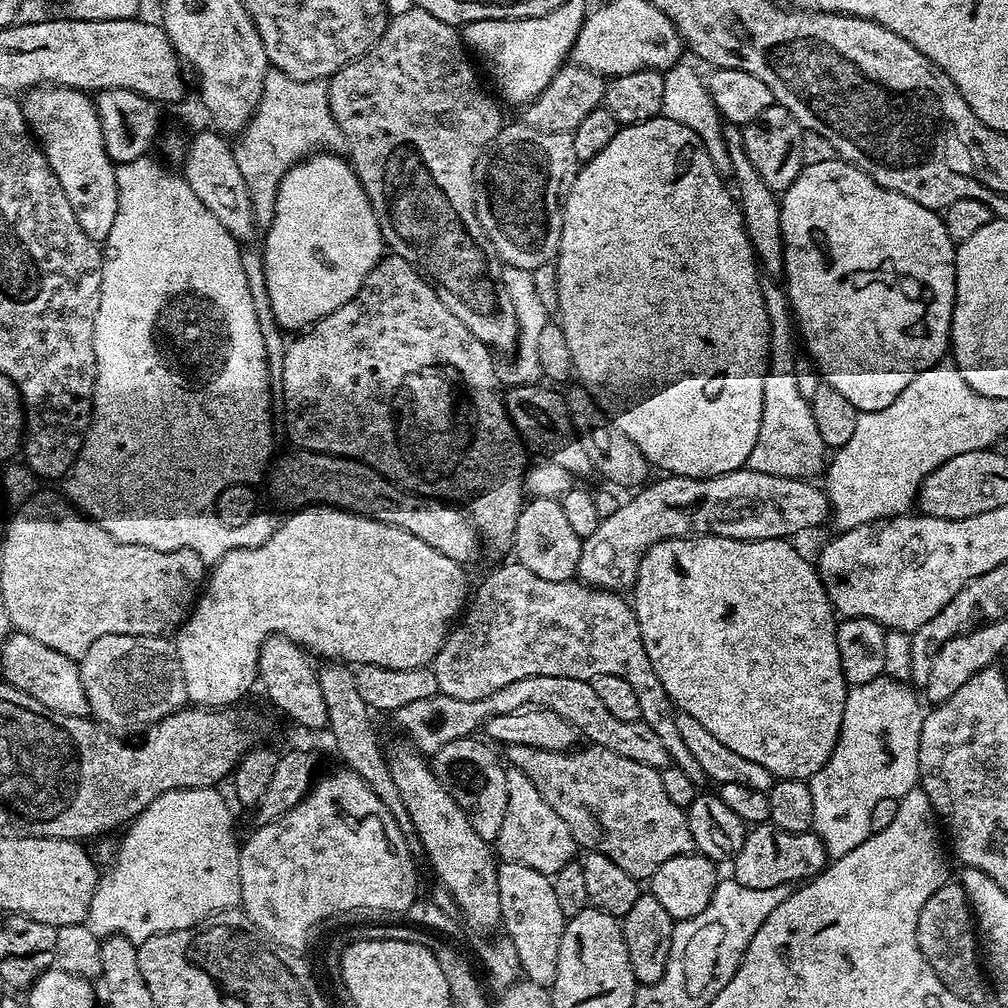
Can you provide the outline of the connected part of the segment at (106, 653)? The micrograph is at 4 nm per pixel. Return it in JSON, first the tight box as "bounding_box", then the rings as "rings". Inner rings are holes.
{"bounding_box":[79,634,188,730],"rings":[[[106,634],[86,650],[79,666],[91,715],[108,730],[143,730],[185,707],[188,699],[175,643],[162,636]]]}

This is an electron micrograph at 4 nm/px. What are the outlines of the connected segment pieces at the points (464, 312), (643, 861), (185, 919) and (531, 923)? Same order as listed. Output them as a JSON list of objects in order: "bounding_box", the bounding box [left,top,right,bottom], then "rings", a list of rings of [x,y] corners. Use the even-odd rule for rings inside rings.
[{"bounding_box":[327,6,520,354],"rings":[[[409,6],[405,12],[398,13],[396,17],[393,15],[389,19],[382,38],[371,50],[362,54],[357,60],[351,60],[346,66],[339,68],[327,81],[330,94],[330,114],[334,114],[334,122],[338,122],[338,130],[344,136],[344,144],[346,149],[348,148],[347,159],[366,190],[370,206],[378,218],[378,226],[385,245],[395,255],[406,258],[406,262],[410,262],[410,266],[414,266],[414,270],[418,270],[418,274],[431,286],[434,294],[438,294],[438,298],[442,298],[446,310],[450,310],[450,314],[454,314],[454,318],[458,318],[458,322],[462,322],[462,326],[466,326],[466,330],[470,330],[470,334],[474,334],[474,338],[478,338],[487,348],[491,348],[497,353],[512,354],[515,353],[516,341],[520,338],[518,318],[514,314],[514,302],[510,302],[510,294],[506,294],[504,268],[500,256],[494,250],[486,230],[482,230],[482,222],[478,222],[476,213],[476,164],[480,160],[480,155],[492,145],[492,141],[500,133],[500,129],[505,127],[506,120],[500,117],[499,106],[501,107],[501,105],[494,99],[493,93],[491,91],[488,93],[480,85],[480,80],[476,77],[471,63],[473,64],[473,61],[470,59],[470,53],[461,33],[453,25],[434,18],[434,14],[430,14],[426,10]]]},{"bounding_box":[506,744,695,882],"rings":[[[517,744],[507,745],[506,752],[507,763],[534,782],[538,794],[566,822],[581,849],[606,854],[637,882],[651,878],[662,862],[695,849],[687,811],[670,802],[657,769],[611,754],[553,754]]]},{"bounding_box":[88,788,242,946],"rings":[[[173,788],[171,792],[164,792],[146,810],[142,810],[135,820],[127,825],[128,833],[124,836],[124,841],[120,844],[120,849],[116,852],[116,861],[112,864],[112,869],[108,872],[108,877],[101,879],[94,890],[94,898],[90,902],[88,911],[88,929],[98,937],[105,936],[125,936],[127,940],[139,946],[144,940],[149,940],[151,936],[157,936],[163,932],[173,932],[174,930],[186,930],[190,924],[196,923],[198,918],[213,916],[215,912],[226,912],[235,909],[240,904],[242,886],[240,885],[240,844],[236,836],[232,833],[232,812],[228,809],[228,804],[224,801],[224,796],[216,788]]]},{"bounding_box":[496,862,566,989],"rings":[[[518,862],[501,863],[496,869],[496,877],[502,928],[508,939],[514,942],[514,950],[518,950],[521,973],[530,982],[538,982],[538,986],[551,989],[558,974],[558,946],[566,923],[552,880]]]}]

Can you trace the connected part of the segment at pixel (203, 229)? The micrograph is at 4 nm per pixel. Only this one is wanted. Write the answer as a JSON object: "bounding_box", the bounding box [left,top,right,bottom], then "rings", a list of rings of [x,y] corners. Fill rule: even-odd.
{"bounding_box":[66,158,272,565],"rings":[[[152,158],[143,160],[135,160],[134,162],[126,162],[116,168],[116,193],[118,194],[118,214],[114,218],[114,226],[110,226],[110,234],[107,240],[102,244],[102,255],[104,257],[104,265],[102,266],[102,290],[100,291],[100,305],[98,306],[98,314],[94,318],[94,354],[96,355],[96,393],[94,394],[94,402],[92,403],[92,426],[88,429],[88,436],[84,440],[84,449],[80,451],[80,456],[72,465],[71,472],[66,477],[68,483],[67,499],[85,516],[93,519],[96,523],[106,530],[106,534],[110,534],[118,542],[126,542],[127,544],[137,544],[138,546],[150,546],[151,548],[171,548],[172,550],[182,550],[183,548],[195,548],[198,558],[204,560],[205,565],[215,565],[216,561],[221,560],[226,554],[230,554],[232,548],[253,548],[254,546],[262,546],[262,542],[266,542],[272,536],[272,528],[269,525],[253,522],[251,524],[243,524],[242,526],[226,526],[218,518],[216,513],[216,499],[222,490],[226,490],[226,486],[234,486],[235,484],[251,484],[257,483],[256,479],[265,472],[269,467],[268,455],[272,452],[272,404],[268,401],[268,348],[264,345],[264,332],[260,329],[260,316],[256,313],[256,300],[252,297],[252,284],[248,281],[248,272],[244,269],[244,260],[240,257],[241,241],[236,240],[230,234],[230,230],[226,230],[226,226],[222,226],[222,222],[218,222],[218,218],[214,218],[214,214],[210,214],[210,210],[206,210],[206,206],[202,206],[202,198],[198,198],[198,194],[194,194],[194,190],[190,190],[190,186],[185,182],[183,175],[171,172],[168,168],[163,168],[160,164],[155,164]]]}

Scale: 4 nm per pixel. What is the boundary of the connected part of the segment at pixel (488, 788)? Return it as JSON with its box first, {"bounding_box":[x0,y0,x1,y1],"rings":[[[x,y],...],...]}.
{"bounding_box":[430,736,506,842],"rings":[[[467,736],[446,742],[446,746],[442,746],[442,750],[431,757],[430,767],[438,782],[446,786],[450,798],[462,806],[466,818],[470,818],[470,826],[474,826],[483,840],[492,842],[495,841],[498,830],[502,830],[502,818],[506,818],[506,768],[502,760],[500,765],[495,752],[497,749],[491,743],[476,739],[480,738]]]}

